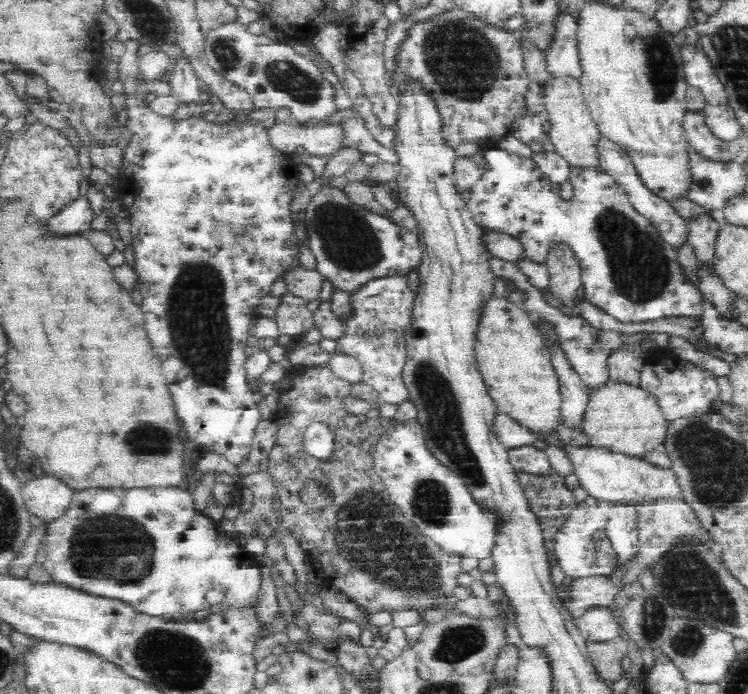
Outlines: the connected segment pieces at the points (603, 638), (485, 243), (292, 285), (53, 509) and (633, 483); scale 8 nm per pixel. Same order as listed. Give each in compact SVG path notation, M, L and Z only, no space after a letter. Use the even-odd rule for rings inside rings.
M590 607L576 620L575 627L586 641L606 642L616 638L621 631L612 613L612 607Z
M491 228L481 229L483 230L480 232L480 245L489 258L500 258L514 263L518 256L522 256L522 245L510 235Z
M304 266L286 271L284 282L290 294L307 301L326 291L322 275L316 269L309 270Z
M48 471L22 484L21 495L28 513L42 520L54 521L62 517L73 501L73 490L63 480L50 476Z
M564 442L560 449L570 460L572 472L578 478L580 486L588 495L598 500L638 505L646 498L666 498L666 496L680 498L680 485L671 468L661 469L643 458L632 458L588 442L586 444Z

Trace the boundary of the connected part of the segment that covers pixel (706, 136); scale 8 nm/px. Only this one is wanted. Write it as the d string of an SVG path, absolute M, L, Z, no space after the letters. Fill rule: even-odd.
M688 111L683 119L683 129L687 142L696 149L696 152L710 160L730 162L732 155L728 143L712 134L701 112Z

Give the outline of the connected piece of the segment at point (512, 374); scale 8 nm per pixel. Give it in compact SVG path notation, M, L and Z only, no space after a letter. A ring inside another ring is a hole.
M490 294L488 300L484 300L480 308L479 322L472 339L474 339L474 344L472 344L474 365L498 412L506 413L536 434L556 432L554 426L558 424L561 406L558 379L556 379L548 354L542 348L536 324L530 321L528 311L521 304L512 303L509 298L498 298Z

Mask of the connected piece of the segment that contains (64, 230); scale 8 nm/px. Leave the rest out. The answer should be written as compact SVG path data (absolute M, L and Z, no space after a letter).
M78 195L49 220L49 227L60 234L84 233L89 230L93 218L94 210L88 198Z

